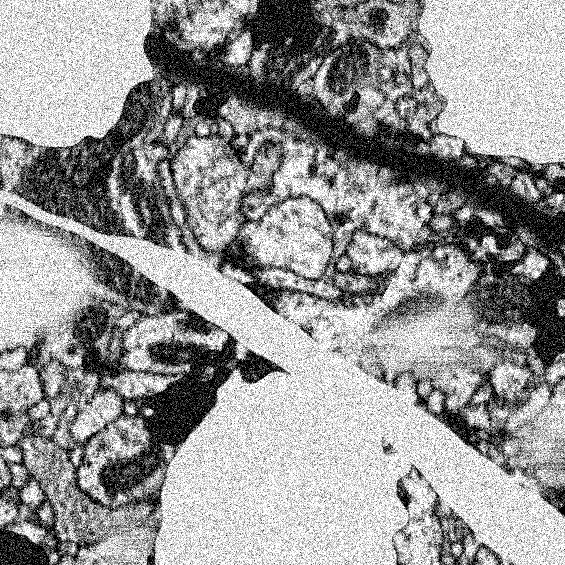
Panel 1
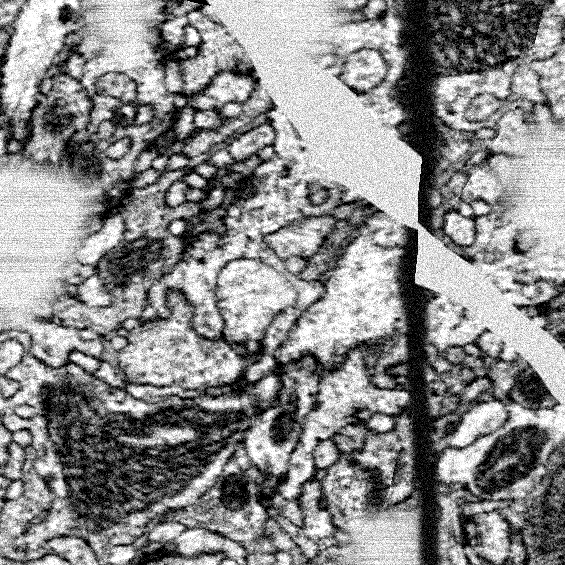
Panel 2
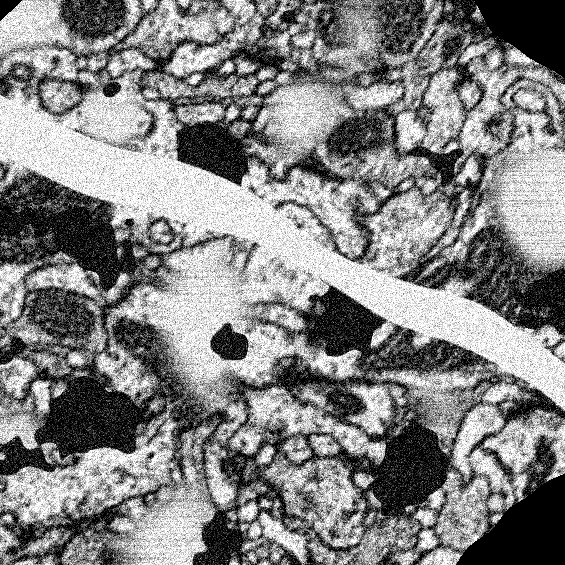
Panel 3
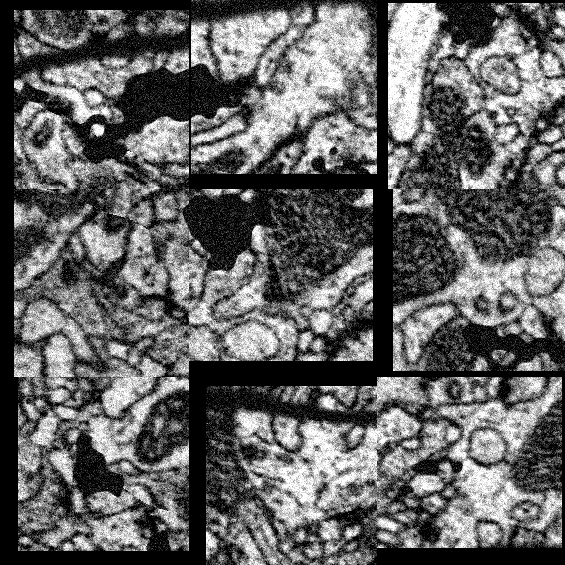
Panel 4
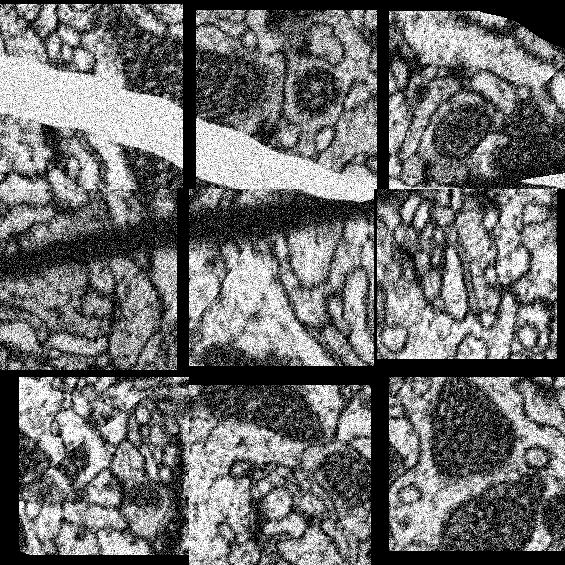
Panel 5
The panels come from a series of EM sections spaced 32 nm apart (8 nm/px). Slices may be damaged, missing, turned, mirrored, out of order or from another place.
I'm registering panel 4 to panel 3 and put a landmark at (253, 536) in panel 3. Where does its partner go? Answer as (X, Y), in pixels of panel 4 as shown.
(70, 416)

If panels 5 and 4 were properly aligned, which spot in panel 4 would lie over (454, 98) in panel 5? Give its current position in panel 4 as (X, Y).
(32, 29)

